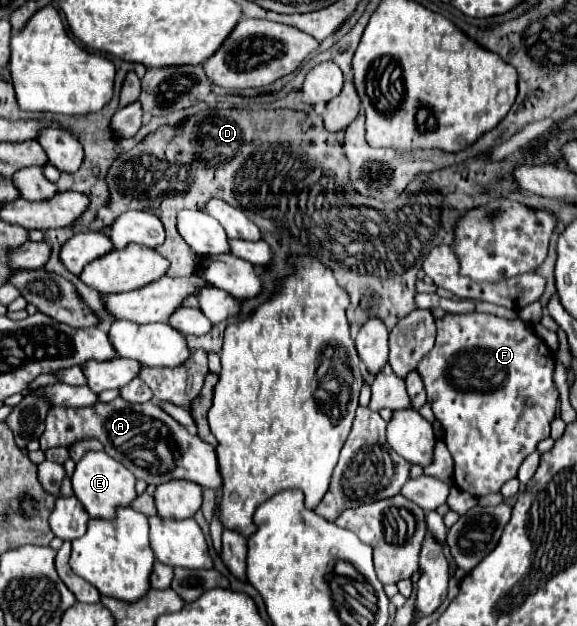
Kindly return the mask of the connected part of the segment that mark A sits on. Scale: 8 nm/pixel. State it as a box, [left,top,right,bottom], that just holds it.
[41,398,223,490]

